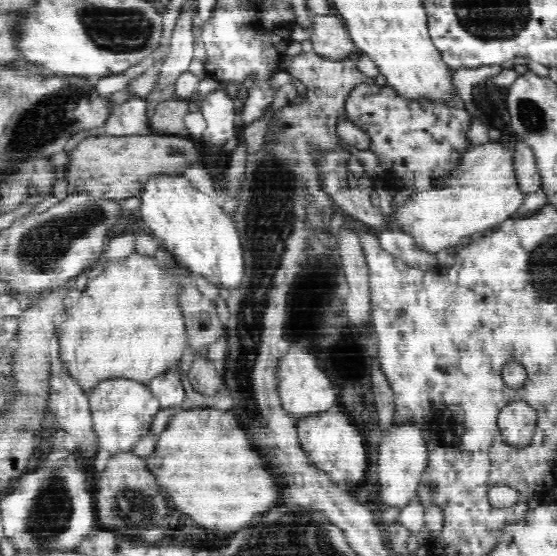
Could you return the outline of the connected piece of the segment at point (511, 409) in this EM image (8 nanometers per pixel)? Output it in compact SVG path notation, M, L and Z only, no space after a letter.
M522 401L510 403L500 411L497 423L503 439L509 444L526 444L534 430L534 409Z

